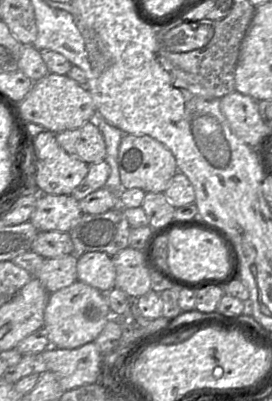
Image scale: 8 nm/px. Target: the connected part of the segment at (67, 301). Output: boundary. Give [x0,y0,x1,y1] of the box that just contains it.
[43,280,111,349]

